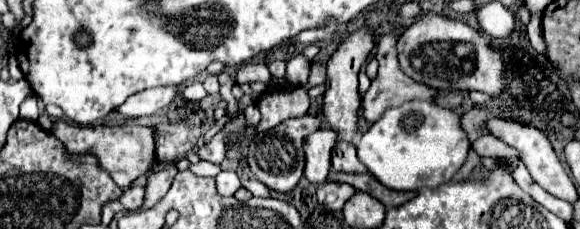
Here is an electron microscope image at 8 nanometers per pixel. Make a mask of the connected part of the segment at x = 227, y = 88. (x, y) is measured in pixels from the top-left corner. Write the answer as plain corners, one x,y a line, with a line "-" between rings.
222,72
218,78
220,83
220,94
222,99
228,103
228,113
232,113
232,111
236,111
236,103
238,103
238,101
232,97
234,82
225,72

